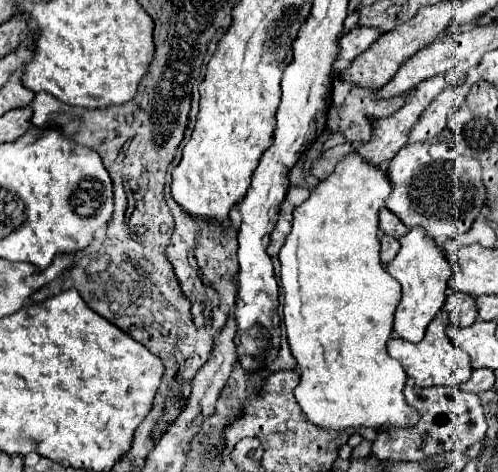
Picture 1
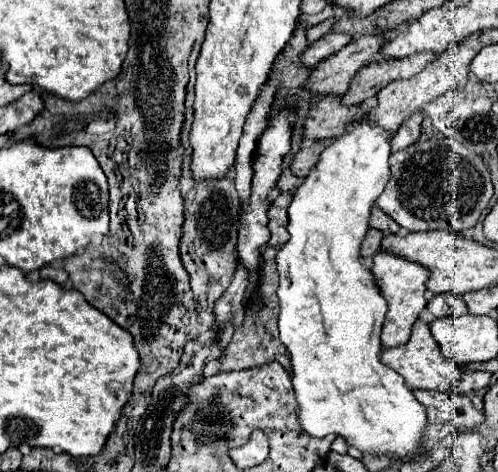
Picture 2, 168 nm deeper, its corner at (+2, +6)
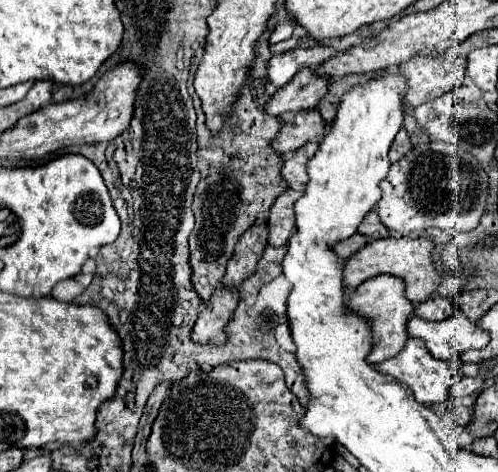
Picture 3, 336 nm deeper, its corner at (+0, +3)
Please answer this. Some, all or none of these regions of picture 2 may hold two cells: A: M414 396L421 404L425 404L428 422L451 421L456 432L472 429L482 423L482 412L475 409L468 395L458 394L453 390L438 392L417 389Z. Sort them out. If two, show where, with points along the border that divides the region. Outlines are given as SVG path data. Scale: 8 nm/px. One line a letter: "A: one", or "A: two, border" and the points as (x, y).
A: one

